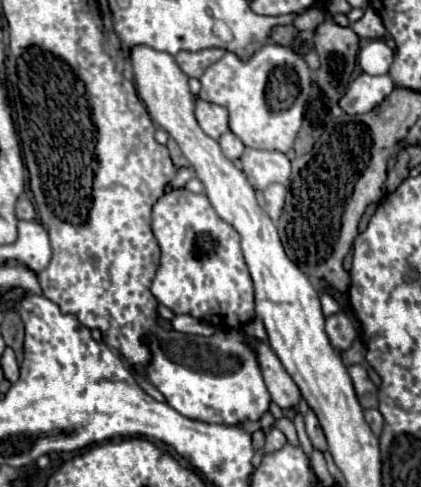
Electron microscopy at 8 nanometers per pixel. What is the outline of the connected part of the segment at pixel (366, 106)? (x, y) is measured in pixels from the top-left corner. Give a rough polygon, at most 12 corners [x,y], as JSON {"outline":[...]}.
{"outline":[[362,72],[348,86],[340,108],[370,112],[392,90],[388,74]]}

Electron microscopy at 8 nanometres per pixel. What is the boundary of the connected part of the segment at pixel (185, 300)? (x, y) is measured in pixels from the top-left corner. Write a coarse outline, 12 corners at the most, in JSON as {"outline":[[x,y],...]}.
{"outline":[[204,194],[158,198],[150,292],[220,330],[256,316],[240,236]]}

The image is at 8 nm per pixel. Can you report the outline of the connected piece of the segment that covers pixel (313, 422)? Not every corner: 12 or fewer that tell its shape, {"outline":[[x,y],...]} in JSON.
{"outline":[[312,410],[304,416],[312,446],[326,450],[326,438]]}

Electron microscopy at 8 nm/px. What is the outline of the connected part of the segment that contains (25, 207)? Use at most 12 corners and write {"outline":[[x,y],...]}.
{"outline":[[26,196],[18,200],[18,220],[36,220],[34,206]]}

